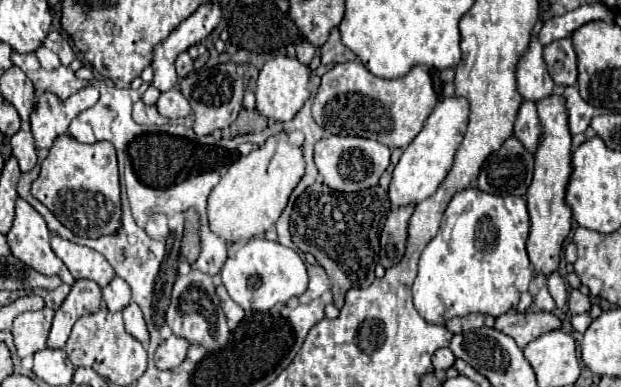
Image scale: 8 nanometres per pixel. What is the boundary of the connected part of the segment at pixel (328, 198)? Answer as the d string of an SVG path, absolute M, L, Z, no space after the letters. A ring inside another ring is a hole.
M317 181L297 197L291 213L293 243L299 251L311 253L325 269L331 281L333 303L339 309L345 303L345 293L349 289L365 289L375 281L379 235L389 213L389 195L379 185L357 193L339 193Z

